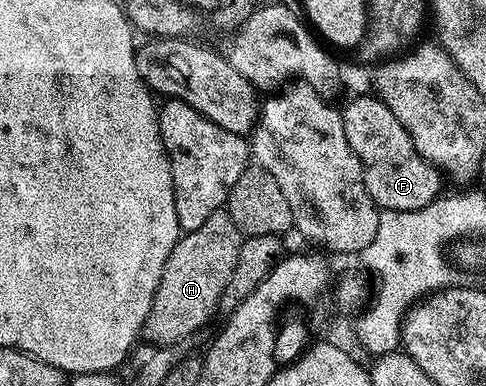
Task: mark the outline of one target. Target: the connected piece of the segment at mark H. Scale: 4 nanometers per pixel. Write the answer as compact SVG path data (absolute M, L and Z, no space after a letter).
M224 209L210 213L210 217L206 217L206 222L198 225L198 229L181 234L170 257L166 257L160 287L156 290L156 299L144 322L143 338L145 340L148 338L156 347L170 347L178 341L192 337L192 334L215 313L216 307L221 306L222 293L234 273L234 265L238 265L241 242L242 236L238 225L234 225L234 221Z

